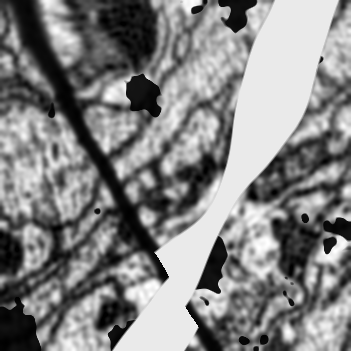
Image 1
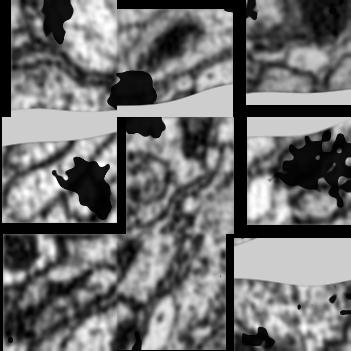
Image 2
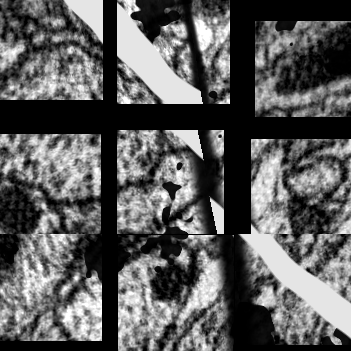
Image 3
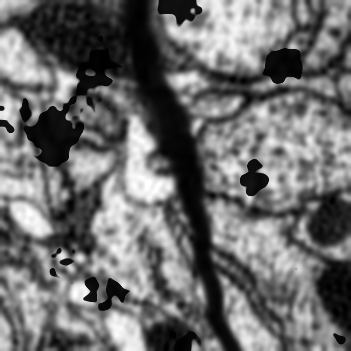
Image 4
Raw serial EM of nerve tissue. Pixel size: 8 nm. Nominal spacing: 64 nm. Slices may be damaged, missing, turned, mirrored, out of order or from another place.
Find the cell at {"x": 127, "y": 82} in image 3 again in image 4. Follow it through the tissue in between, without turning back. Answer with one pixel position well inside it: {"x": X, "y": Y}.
{"x": 296, "y": 145}

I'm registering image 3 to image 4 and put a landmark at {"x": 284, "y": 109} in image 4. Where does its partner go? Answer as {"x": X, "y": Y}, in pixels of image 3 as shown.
{"x": 72, "y": 61}

